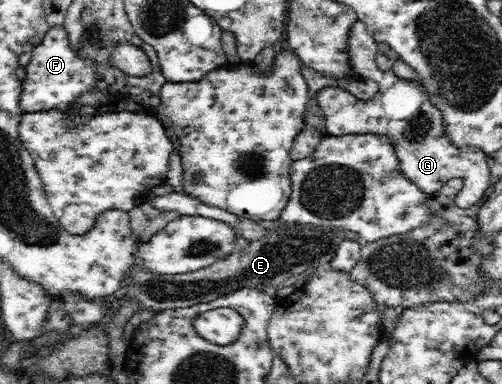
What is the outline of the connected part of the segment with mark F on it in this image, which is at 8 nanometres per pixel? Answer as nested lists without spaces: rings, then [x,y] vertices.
[[[64,25],[50,27],[25,66],[26,77],[22,80],[19,107],[22,113],[56,109],[74,102],[80,94],[96,90],[96,65],[86,57],[78,56],[68,41]]]

